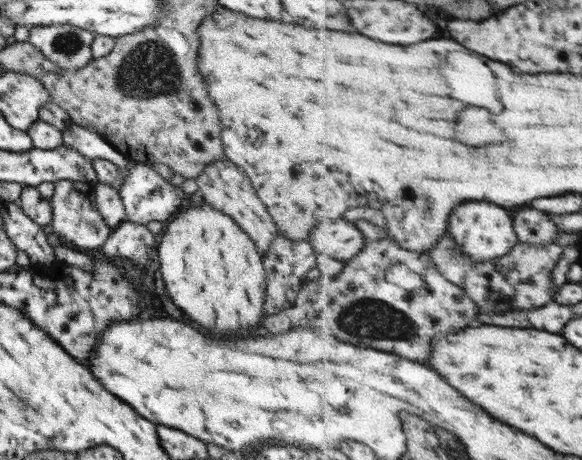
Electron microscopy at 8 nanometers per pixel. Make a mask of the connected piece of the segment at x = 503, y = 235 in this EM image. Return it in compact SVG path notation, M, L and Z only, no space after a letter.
M468 201L452 214L447 232L465 256L474 262L488 262L506 256L520 242L510 212L490 202Z

